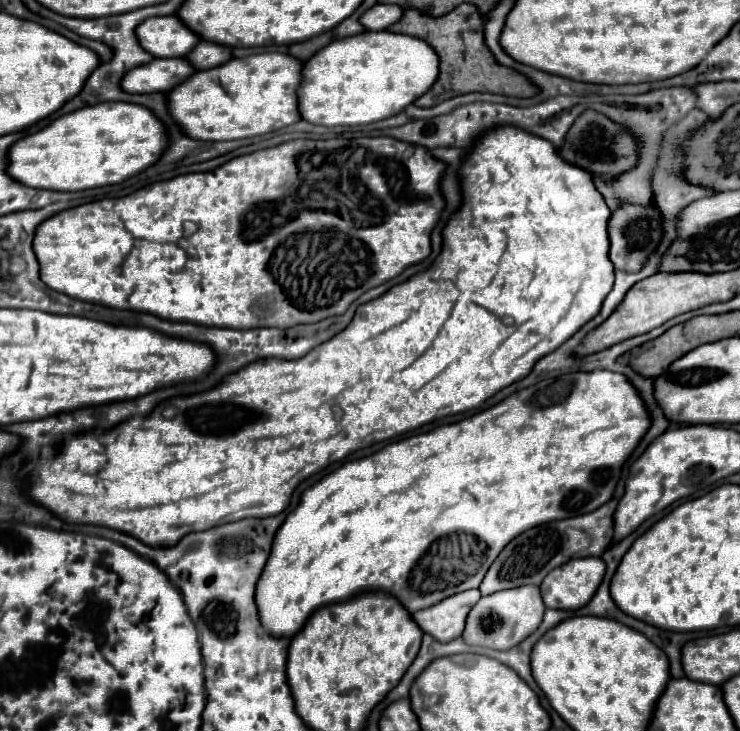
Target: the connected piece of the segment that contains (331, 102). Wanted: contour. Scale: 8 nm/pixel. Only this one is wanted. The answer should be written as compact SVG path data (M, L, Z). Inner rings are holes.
M362 32L318 50L302 70L298 108L304 120L322 126L360 126L400 114L424 96L438 78L440 58L420 38L394 32Z

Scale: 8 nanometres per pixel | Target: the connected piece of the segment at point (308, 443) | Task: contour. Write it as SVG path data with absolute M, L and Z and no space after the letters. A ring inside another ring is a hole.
M584 110L576 118L576 122L570 126L564 144L558 148L560 158L564 158L568 164L558 158L552 142L548 142L540 136L526 134L524 130L518 130L512 126L502 126L502 130L486 132L476 142L476 146L470 150L470 154L466 156L466 162L460 170L462 172L464 206L460 208L460 212L456 216L452 216L448 220L446 230L442 232L442 236L444 236L442 252L428 270L416 274L414 278L406 280L404 284L390 288L380 298L362 304L356 310L354 320L340 334L336 334L332 340L324 342L322 346L316 346L310 354L306 354L306 358L298 358L298 362L274 362L274 360L254 362L254 364L242 368L238 374L224 378L222 384L218 384L216 388L212 388L208 392L194 394L188 398L166 400L166 402L158 404L150 416L130 418L110 432L98 430L98 432L90 432L88 436L78 434L78 436L70 438L70 442L66 440L64 446L54 456L42 456L40 460L34 460L28 466L26 472L30 476L30 480L28 480L30 498L36 500L38 504L50 508L50 512L54 512L62 520L68 520L70 524L102 524L112 530L140 538L142 542L146 542L150 546L172 546L174 542L178 542L178 538L182 538L194 530L206 530L210 526L234 522L238 518L266 518L266 516L280 514L290 504L290 496L292 496L294 488L304 478L324 470L330 462L338 462L360 448L366 448L376 442L384 442L384 440L396 438L404 432L416 430L422 424L430 424L430 422L440 420L444 416L462 414L462 412L482 406L496 392L526 378L526 374L532 372L534 364L540 358L554 352L560 344L564 344L572 334L576 334L590 318L594 318L600 312L602 302L614 284L614 268L622 270L622 272L638 272L646 266L650 254L656 250L656 246L662 238L660 210L654 204L640 206L640 204L624 202L610 216L610 208L606 206L604 196L596 190L596 186L590 178L590 174L618 178L620 174L636 168L640 150L642 150L642 142L628 126L618 124L618 122L610 120L606 114L596 112L596 110ZM606 218L610 218L608 220L610 244L606 242ZM332 404L338 404L342 408L342 412L344 412L342 420L334 420L332 410L330 410Z

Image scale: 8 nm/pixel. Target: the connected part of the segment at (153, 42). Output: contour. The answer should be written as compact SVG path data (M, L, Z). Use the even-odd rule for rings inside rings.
M158 16L142 22L138 28L138 40L144 50L152 52L156 58L182 58L190 54L202 38L178 16Z

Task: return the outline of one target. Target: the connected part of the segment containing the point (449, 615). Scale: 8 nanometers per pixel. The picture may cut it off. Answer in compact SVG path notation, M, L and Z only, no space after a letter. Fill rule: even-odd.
M466 590L462 594L454 594L454 598L446 598L446 602L438 602L438 606L418 610L412 618L424 634L430 634L438 642L450 642L462 634L466 614L478 598L482 598L480 590Z

